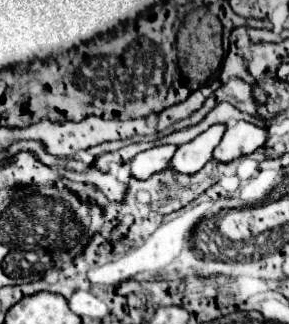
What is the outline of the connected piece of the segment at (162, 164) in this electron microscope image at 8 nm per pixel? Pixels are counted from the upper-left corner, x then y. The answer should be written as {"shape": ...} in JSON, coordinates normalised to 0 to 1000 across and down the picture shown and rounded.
{"shape":[[[564,444],[564,451],[536,451],[522,463],[502,463],[502,469],[481,469],[460,494],[453,494],[453,537],[467,549],[516,549],[522,537],[564,525],[585,512],[599,475],[606,475],[612,451],[599,444]]]}

